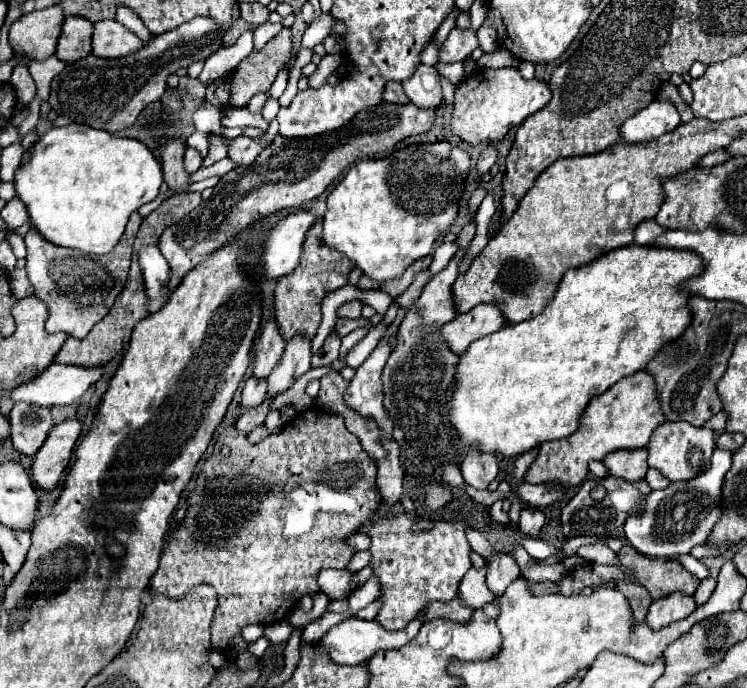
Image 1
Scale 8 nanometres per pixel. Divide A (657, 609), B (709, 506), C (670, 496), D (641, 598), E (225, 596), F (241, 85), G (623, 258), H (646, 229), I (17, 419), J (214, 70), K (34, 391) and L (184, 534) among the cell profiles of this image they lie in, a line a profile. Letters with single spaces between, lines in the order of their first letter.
A
B C
D
E L
F
G
H
I
J
K

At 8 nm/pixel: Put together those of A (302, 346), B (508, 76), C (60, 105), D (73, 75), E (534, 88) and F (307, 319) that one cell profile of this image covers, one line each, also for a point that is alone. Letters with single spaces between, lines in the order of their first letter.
A
B E
C D
F

